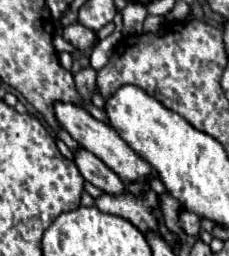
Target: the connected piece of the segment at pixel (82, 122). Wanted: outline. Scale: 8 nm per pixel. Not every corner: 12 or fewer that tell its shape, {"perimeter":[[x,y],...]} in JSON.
{"perimeter":[[54,102],[62,126],[124,184],[156,176],[112,126]]}

